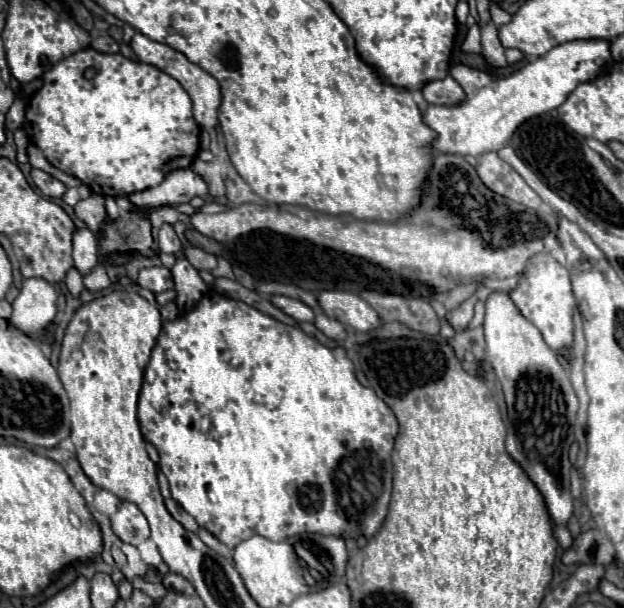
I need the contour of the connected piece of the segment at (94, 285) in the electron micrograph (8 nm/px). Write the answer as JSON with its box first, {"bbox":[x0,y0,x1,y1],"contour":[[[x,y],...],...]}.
{"bbox":[83,265,111,291],"contour":[[[97,265],[89,275],[85,275],[83,283],[85,283],[85,289],[89,289],[89,291],[103,291],[103,289],[111,287],[111,281],[107,279],[107,275],[103,275],[101,265]]]}

